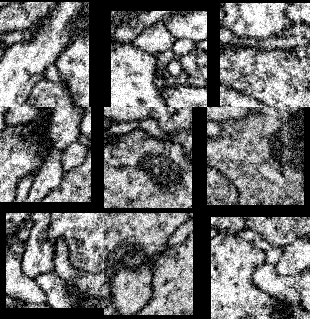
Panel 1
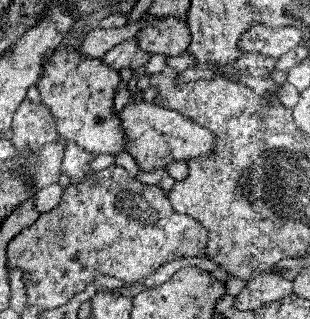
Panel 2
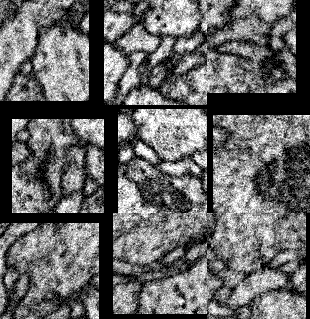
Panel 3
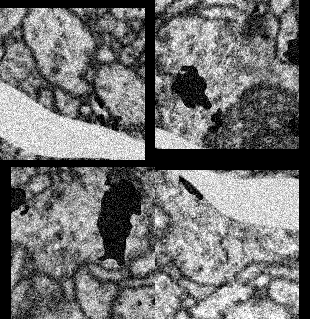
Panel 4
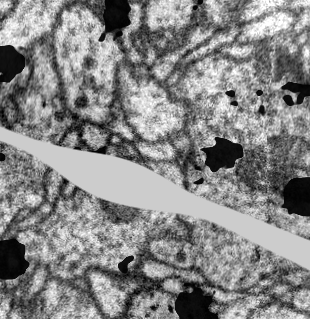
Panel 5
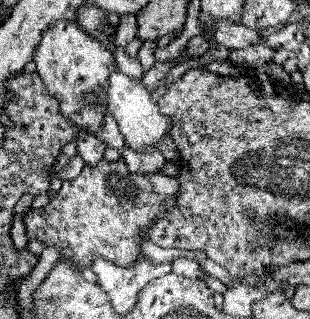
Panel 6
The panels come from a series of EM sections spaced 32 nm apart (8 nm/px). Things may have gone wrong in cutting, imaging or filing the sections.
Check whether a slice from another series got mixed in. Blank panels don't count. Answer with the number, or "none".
none

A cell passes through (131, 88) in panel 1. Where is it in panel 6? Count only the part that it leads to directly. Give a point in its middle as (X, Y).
(70, 64)

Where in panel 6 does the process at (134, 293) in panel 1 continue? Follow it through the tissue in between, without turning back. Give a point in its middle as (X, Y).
(122, 285)

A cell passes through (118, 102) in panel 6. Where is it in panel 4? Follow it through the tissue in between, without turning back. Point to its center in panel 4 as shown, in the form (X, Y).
(127, 98)

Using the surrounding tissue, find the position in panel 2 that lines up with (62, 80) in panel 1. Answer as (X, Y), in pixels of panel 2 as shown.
(45, 104)

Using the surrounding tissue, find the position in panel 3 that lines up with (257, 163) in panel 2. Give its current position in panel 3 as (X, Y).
(281, 159)

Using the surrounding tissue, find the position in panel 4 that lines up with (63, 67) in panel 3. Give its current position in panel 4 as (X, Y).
(52, 40)

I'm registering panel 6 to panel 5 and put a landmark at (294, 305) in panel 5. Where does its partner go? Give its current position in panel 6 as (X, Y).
(295, 302)

